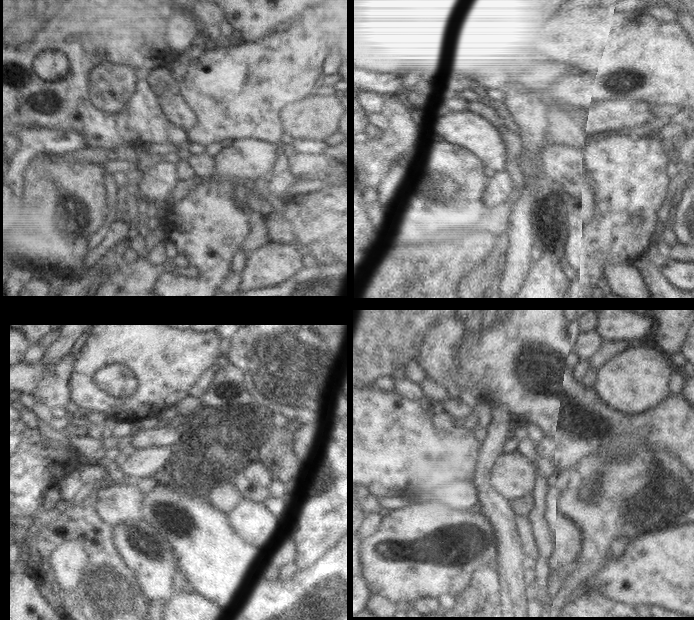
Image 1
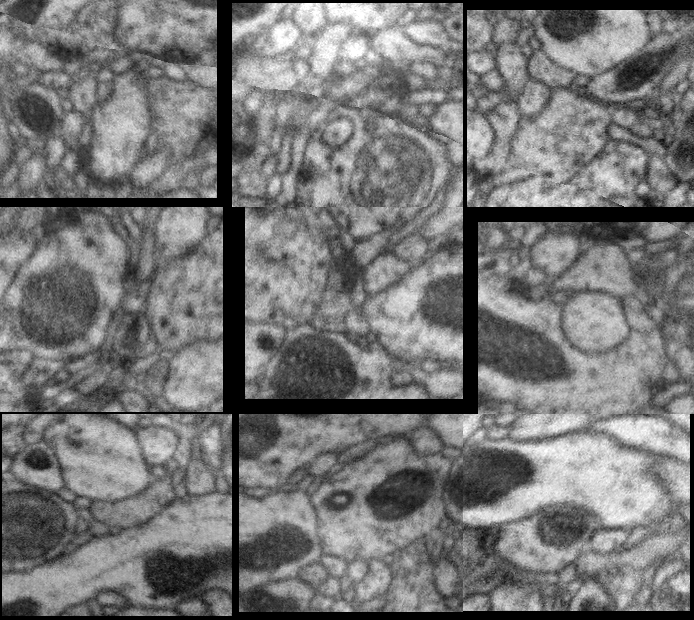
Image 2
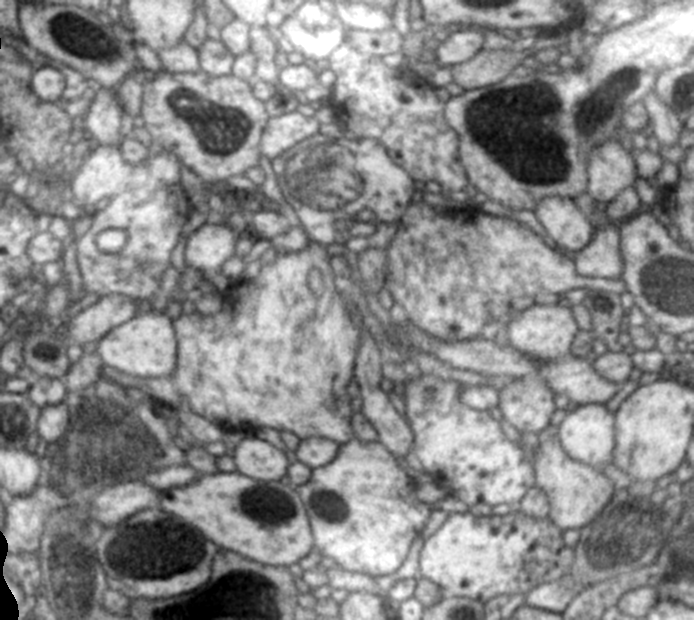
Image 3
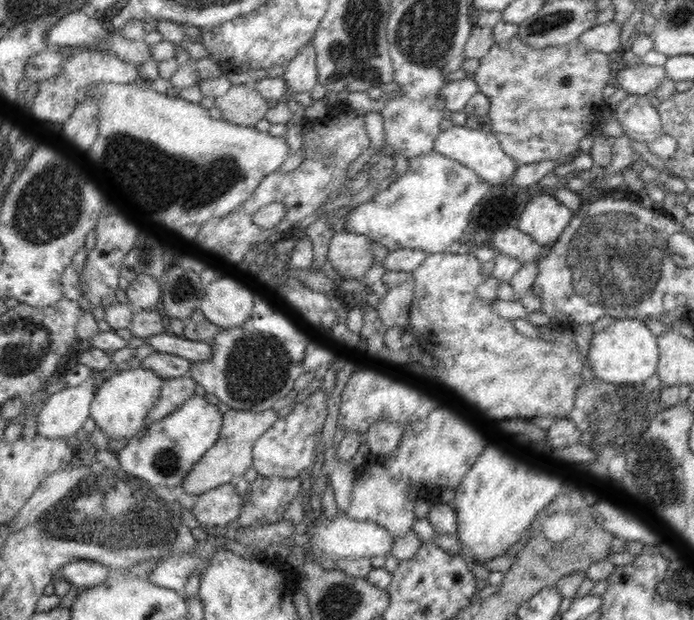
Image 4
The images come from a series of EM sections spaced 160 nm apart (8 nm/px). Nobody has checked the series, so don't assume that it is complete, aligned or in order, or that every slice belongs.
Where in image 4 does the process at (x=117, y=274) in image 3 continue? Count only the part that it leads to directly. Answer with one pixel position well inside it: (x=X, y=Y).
(x=613, y=257)

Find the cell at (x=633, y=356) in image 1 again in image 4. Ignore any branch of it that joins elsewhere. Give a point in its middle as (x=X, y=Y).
(x=627, y=352)

